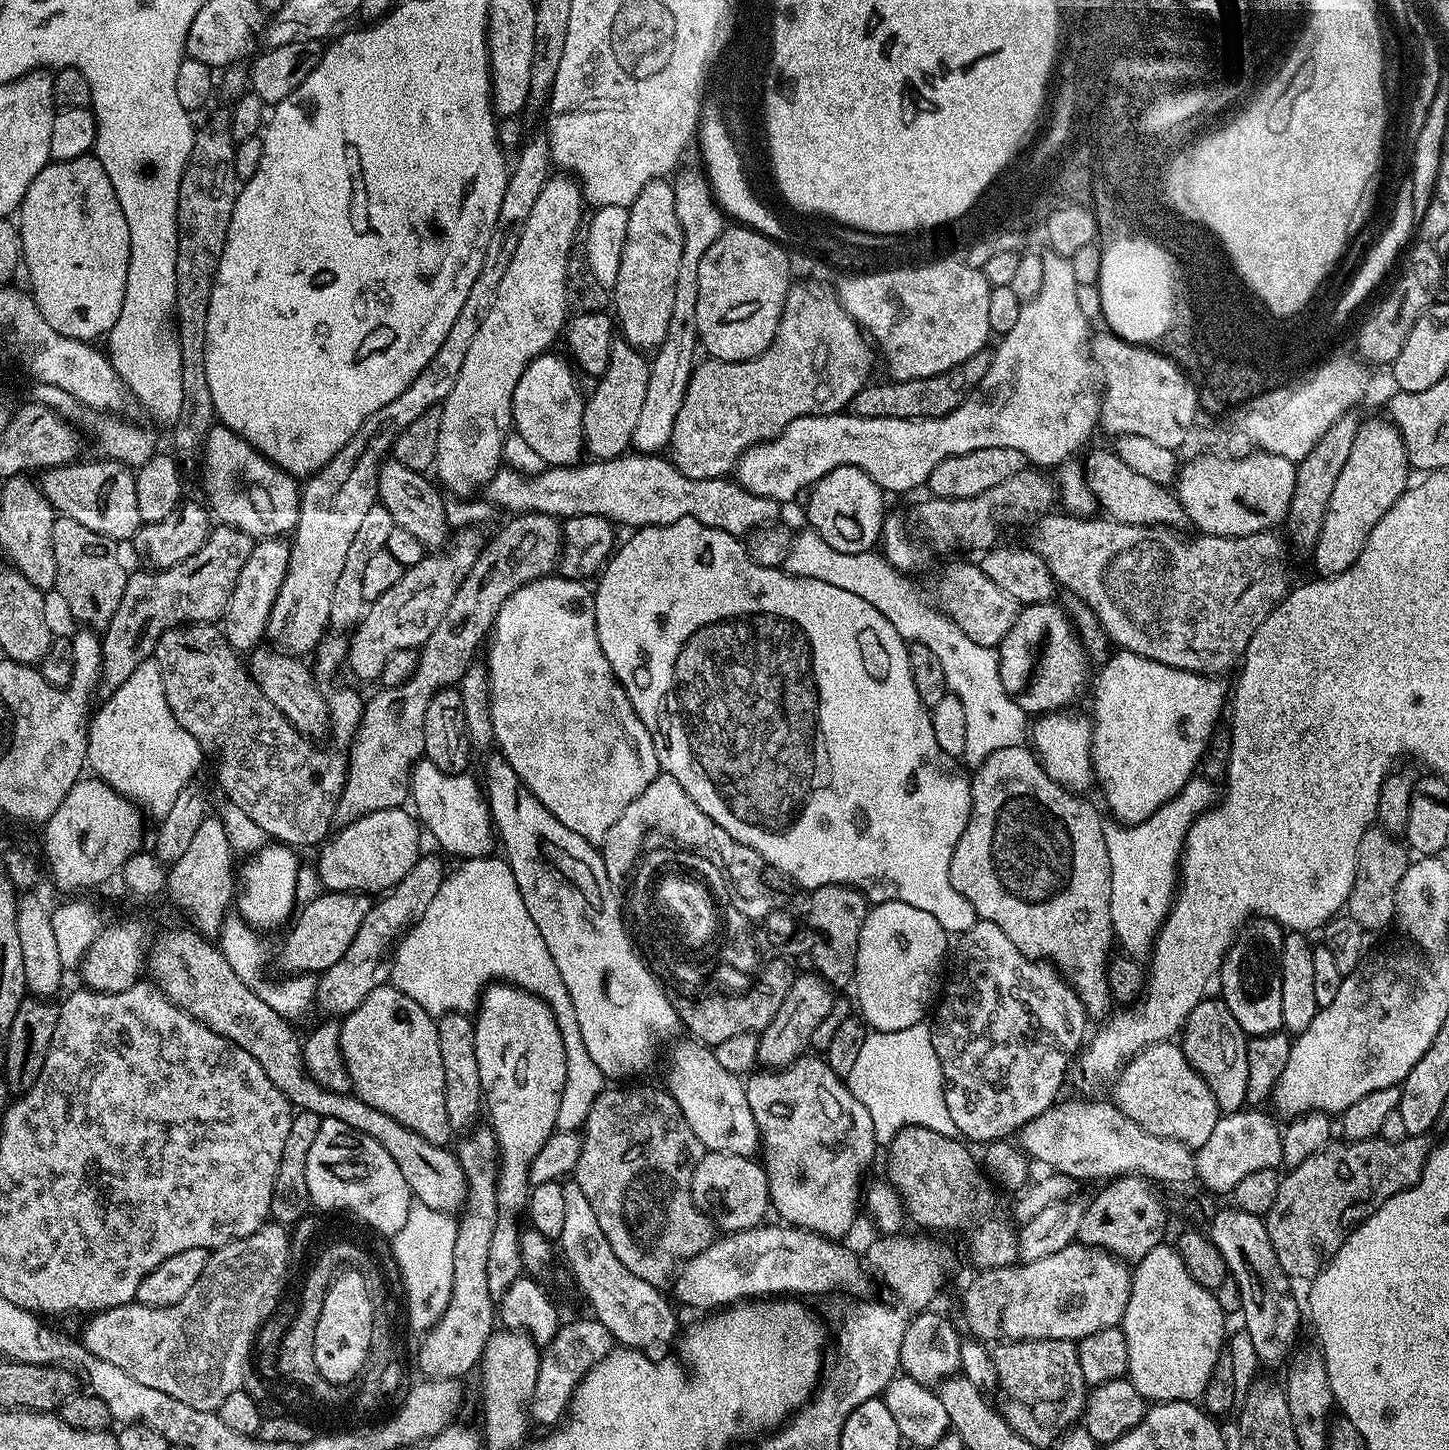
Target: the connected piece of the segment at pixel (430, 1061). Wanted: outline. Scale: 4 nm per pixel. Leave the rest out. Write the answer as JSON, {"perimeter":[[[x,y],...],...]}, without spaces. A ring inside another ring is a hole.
{"perimeter":[[[391,983],[379,984],[374,990],[370,990],[370,994],[366,994],[364,1001],[354,1011],[349,1012],[347,1016],[343,1017],[340,1024],[340,1057],[344,1060],[344,1065],[346,1066],[347,1079],[352,1079],[351,1091],[358,1099],[367,1104],[367,1106],[373,1107],[374,1110],[388,1115],[392,1119],[393,1125],[413,1132],[419,1136],[419,1139],[427,1143],[439,1144],[441,1146],[449,1143],[447,1141],[448,1136],[450,1137],[450,1129],[448,1127],[448,1115],[446,1114],[446,1074],[442,1074],[442,1053],[438,1051],[436,1020],[414,998],[402,994]]]}

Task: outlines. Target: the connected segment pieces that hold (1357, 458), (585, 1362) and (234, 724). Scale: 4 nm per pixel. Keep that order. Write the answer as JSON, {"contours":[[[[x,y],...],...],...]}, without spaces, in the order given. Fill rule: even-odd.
{"contours":[[[[1365,419],[1360,425],[1358,434],[1354,438],[1354,446],[1350,446],[1350,458],[1346,458],[1346,466],[1342,466],[1342,474],[1338,474],[1338,483],[1334,486],[1334,494],[1330,494],[1330,502],[1326,510],[1326,518],[1322,522],[1322,530],[1315,548],[1311,549],[1310,556],[1316,563],[1316,568],[1321,577],[1337,576],[1345,572],[1352,563],[1362,554],[1374,526],[1398,502],[1398,498],[1409,487],[1408,451],[1404,440],[1400,436],[1395,424],[1384,420]]],[[[580,1318],[576,1322],[580,1328],[572,1328],[569,1323],[565,1323],[556,1337],[540,1352],[539,1387],[542,1392],[544,1390],[544,1420],[548,1426],[555,1425],[567,1413],[572,1394],[585,1371],[604,1359],[614,1347],[611,1332],[595,1318]]],[[[215,623],[210,624],[185,624],[178,628],[171,628],[166,630],[160,635],[160,641],[156,644],[156,651],[154,658],[158,662],[158,666],[162,670],[162,686],[166,694],[166,702],[170,706],[170,710],[174,714],[174,718],[178,722],[178,726],[182,726],[182,730],[194,737],[197,742],[202,746],[208,744],[216,744],[219,740],[224,740],[229,736],[232,739],[232,744],[236,747],[236,752],[224,753],[220,761],[216,764],[216,780],[220,783],[220,788],[225,792],[227,803],[238,806],[238,810],[246,813],[246,818],[250,818],[250,822],[254,822],[260,827],[265,837],[271,838],[273,841],[279,842],[285,846],[291,846],[293,849],[301,850],[300,848],[308,848],[311,844],[319,845],[321,841],[329,835],[328,828],[332,824],[334,812],[338,806],[338,802],[345,795],[344,784],[348,778],[348,761],[345,753],[340,752],[319,752],[315,748],[313,741],[309,737],[303,736],[302,733],[290,723],[285,716],[277,710],[274,702],[270,702],[260,692],[249,672],[247,667],[244,668],[239,664],[237,653],[233,652],[232,647],[228,644],[228,640],[223,634],[223,631]]]]}

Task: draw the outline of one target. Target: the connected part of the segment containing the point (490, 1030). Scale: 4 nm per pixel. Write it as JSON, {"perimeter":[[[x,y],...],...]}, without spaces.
{"perimeter":[[[492,982],[484,988],[482,995],[479,997],[478,1011],[474,1016],[474,1023],[476,1026],[476,1053],[478,1054],[478,1074],[480,1075],[480,1090],[483,1099],[486,1101],[486,1116],[490,1121],[490,1127],[493,1132],[496,1133],[496,1143],[499,1148],[498,1156],[498,1172],[508,1184],[523,1184],[527,1185],[528,1172],[531,1170],[531,1164],[535,1160],[535,1156],[542,1146],[545,1146],[546,1142],[554,1132],[557,1131],[556,1119],[558,1118],[558,1106],[560,1105],[560,1099],[562,1098],[562,1086],[566,1086],[566,1050],[564,1049],[564,1043],[562,1042],[562,1034],[558,1030],[556,1025],[555,1014],[552,1013],[551,1007],[539,996],[535,996],[532,992],[525,992],[522,988],[517,988],[507,982]]]}

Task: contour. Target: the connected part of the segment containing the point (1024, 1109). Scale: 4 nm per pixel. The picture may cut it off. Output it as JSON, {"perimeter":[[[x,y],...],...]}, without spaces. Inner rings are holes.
{"perimeter":[[[977,919],[976,924],[970,926],[970,930],[962,933],[957,940],[960,941],[957,944],[955,941],[954,944],[956,965],[953,966],[952,977],[949,978],[948,985],[944,988],[944,997],[941,1000],[939,997],[938,1003],[935,1005],[936,1021],[931,1021],[930,1024],[934,1054],[938,1054],[938,1062],[942,1066],[946,1106],[950,1110],[950,1118],[954,1118],[957,1133],[968,1142],[973,1142],[972,1140],[982,1140],[981,1142],[1003,1141],[1012,1136],[1010,1134],[1015,1128],[1016,1131],[1023,1129],[1024,1125],[1028,1124],[1035,1116],[1040,1116],[1041,1113],[1057,1103],[1056,1095],[1059,1094],[1060,1087],[1064,1084],[1068,1063],[1071,1062],[1072,1055],[1074,1055],[1074,1060],[1078,1049],[1081,1047],[1080,1031],[1084,1028],[1086,1013],[1078,994],[1061,973],[1047,962],[1032,960],[1029,956],[1023,956],[1018,950],[1018,946],[1014,946],[1014,942],[1010,942],[1010,938],[1006,938],[1006,934],[1002,934],[1002,930],[998,926],[994,926],[992,920]]]}

